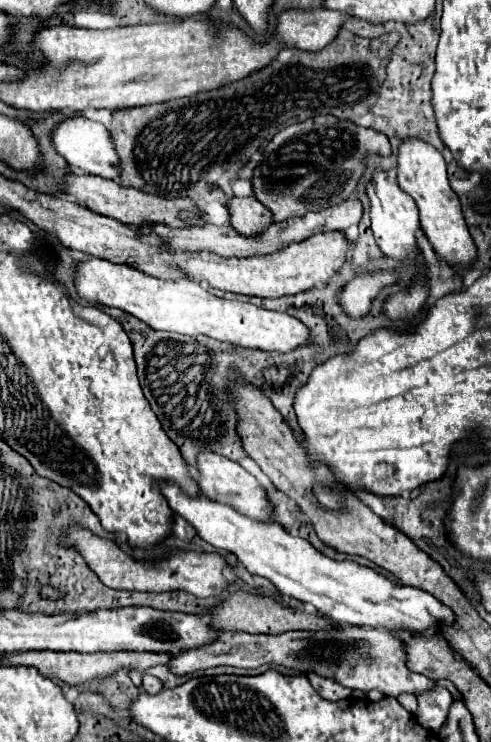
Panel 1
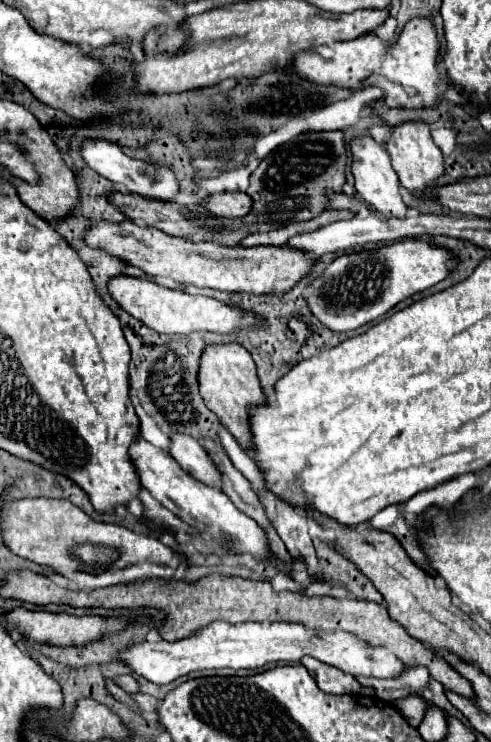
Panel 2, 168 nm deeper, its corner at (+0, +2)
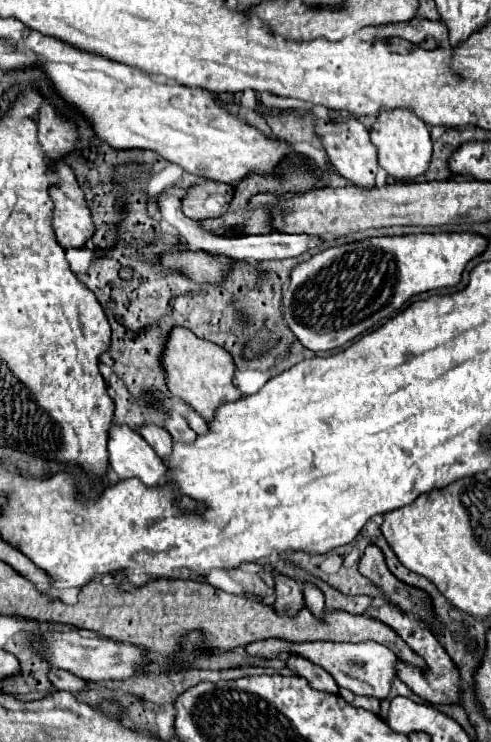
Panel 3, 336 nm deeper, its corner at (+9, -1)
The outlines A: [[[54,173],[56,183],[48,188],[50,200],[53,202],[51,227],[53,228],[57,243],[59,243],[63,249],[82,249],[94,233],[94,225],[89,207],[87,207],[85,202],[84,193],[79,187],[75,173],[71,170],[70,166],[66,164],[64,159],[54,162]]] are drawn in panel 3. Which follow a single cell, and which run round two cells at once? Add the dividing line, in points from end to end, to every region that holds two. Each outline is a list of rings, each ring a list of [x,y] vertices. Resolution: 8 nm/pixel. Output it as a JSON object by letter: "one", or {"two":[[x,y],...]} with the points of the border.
{"A":"one"}

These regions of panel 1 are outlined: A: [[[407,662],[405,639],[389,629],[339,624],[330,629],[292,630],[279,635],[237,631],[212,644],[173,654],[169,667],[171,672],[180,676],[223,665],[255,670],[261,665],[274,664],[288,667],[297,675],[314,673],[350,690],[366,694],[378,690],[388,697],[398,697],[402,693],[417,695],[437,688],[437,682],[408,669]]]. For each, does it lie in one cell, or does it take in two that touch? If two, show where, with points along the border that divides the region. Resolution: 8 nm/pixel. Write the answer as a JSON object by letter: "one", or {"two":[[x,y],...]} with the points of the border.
{"A":"one"}

